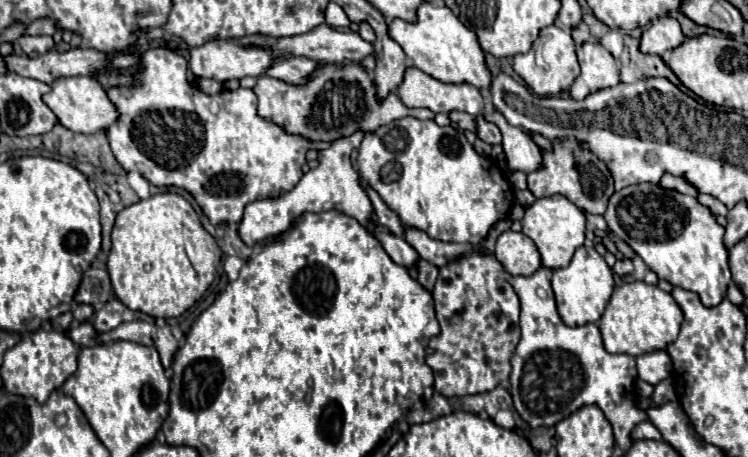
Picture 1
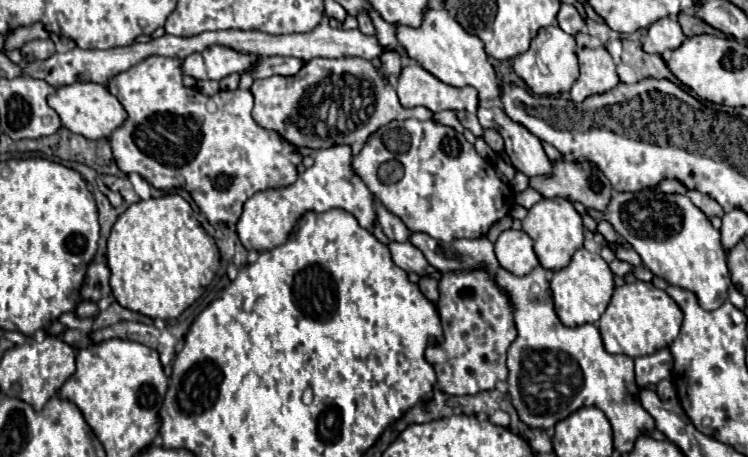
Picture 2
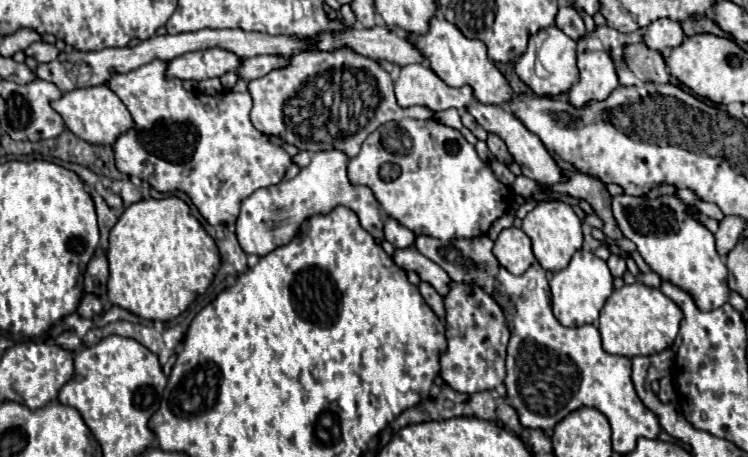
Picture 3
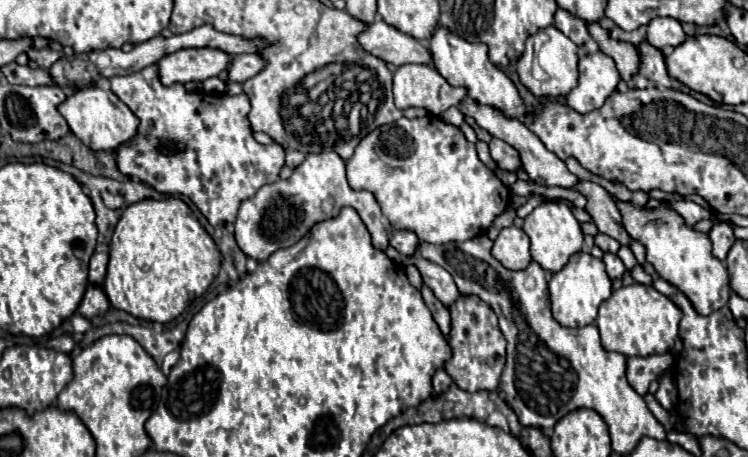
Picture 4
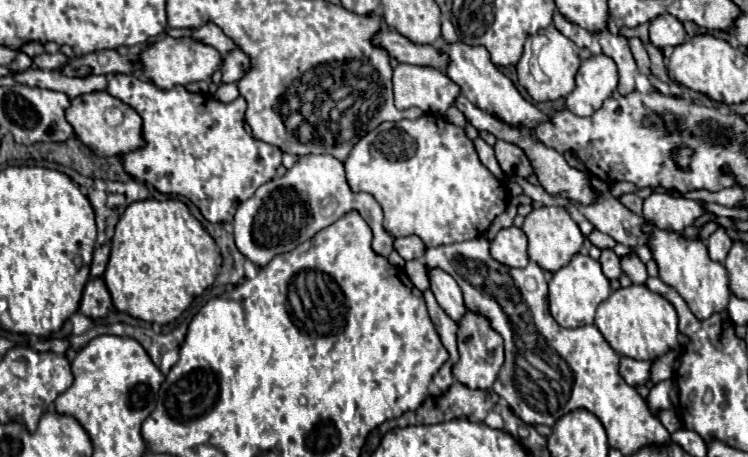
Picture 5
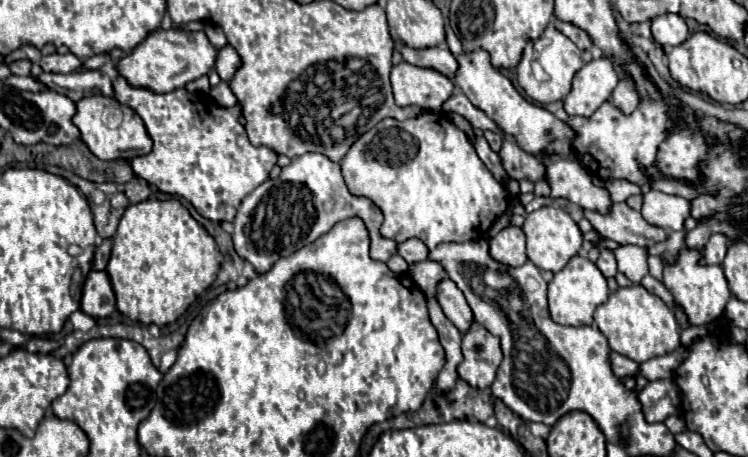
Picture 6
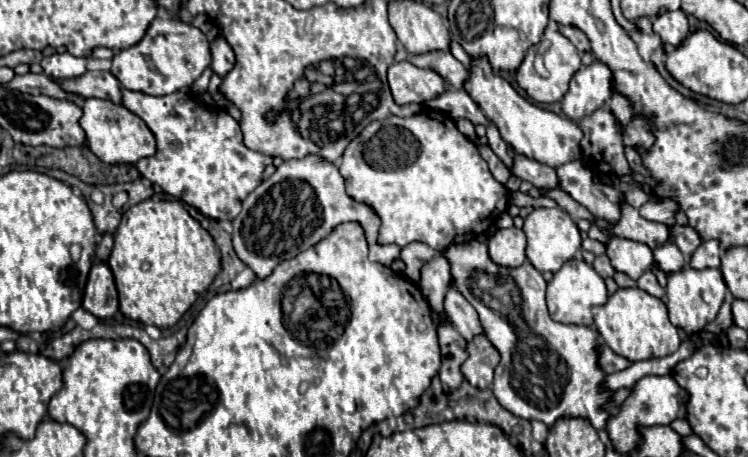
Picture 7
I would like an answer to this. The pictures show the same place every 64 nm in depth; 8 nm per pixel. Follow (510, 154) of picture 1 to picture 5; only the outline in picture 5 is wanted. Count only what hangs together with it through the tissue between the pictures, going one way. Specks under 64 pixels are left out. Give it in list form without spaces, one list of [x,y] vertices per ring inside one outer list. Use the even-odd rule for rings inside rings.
[[[460,94],[460,96],[454,100],[454,106],[466,116],[466,120],[468,120],[476,130],[486,130],[486,132],[494,134],[498,140],[506,140],[506,142],[512,142],[512,144],[520,144],[520,148],[524,148],[524,152],[528,152],[528,158],[532,160],[532,166],[536,168],[536,176],[538,176],[542,188],[544,188],[548,194],[552,194],[552,196],[562,196],[562,198],[568,198],[568,200],[572,200],[572,202],[580,202],[580,204],[584,204],[584,206],[588,206],[588,204],[592,204],[592,202],[598,200],[598,192],[590,188],[590,176],[588,176],[588,172],[578,170],[578,168],[572,168],[560,152],[556,152],[554,148],[548,148],[548,146],[544,146],[542,142],[534,140],[524,128],[512,128],[512,126],[500,122],[500,120],[494,118],[492,114],[488,114],[488,112],[480,110],[478,106],[474,106],[464,94]]]

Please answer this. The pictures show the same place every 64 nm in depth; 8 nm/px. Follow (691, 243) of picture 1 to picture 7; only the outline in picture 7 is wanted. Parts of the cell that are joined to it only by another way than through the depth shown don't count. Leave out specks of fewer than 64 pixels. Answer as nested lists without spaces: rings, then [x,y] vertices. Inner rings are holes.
[[[684,268],[684,272],[676,272],[676,276],[668,276],[668,314],[676,328],[680,328],[686,334],[698,334],[704,330],[708,322],[712,322],[726,298],[726,284],[722,280],[720,270],[706,268],[706,270],[694,270]]]

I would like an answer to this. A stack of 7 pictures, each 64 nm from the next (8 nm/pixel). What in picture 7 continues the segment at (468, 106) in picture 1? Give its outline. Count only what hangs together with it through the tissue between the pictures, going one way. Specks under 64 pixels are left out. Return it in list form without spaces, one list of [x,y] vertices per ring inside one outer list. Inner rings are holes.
[[[408,60],[388,66],[388,84],[396,104],[424,104],[446,90],[446,82],[438,72],[418,68]]]

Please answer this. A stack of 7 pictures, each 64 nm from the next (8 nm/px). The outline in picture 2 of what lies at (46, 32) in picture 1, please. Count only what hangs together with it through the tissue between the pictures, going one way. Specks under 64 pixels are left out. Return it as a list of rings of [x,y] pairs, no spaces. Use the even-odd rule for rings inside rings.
[[[32,24],[32,26],[22,26],[22,28],[16,28],[14,32],[10,32],[4,40],[4,50],[20,50],[26,42],[30,40],[44,40],[48,38],[50,34],[44,30],[42,24]]]

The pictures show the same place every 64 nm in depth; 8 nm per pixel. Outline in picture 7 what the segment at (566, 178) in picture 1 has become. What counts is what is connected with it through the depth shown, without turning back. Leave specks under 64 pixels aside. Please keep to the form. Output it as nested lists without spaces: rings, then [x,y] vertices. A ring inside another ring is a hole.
[[[624,204],[622,208],[622,218],[616,226],[610,226],[608,222],[604,220],[596,220],[596,224],[610,232],[610,234],[616,234],[620,238],[628,238],[628,240],[636,240],[636,242],[644,242],[648,244],[652,250],[662,246],[668,238],[670,238],[670,232],[668,232],[668,226],[666,224],[660,224],[660,222],[650,222],[650,220],[644,220],[638,210],[634,210],[630,204]]]

